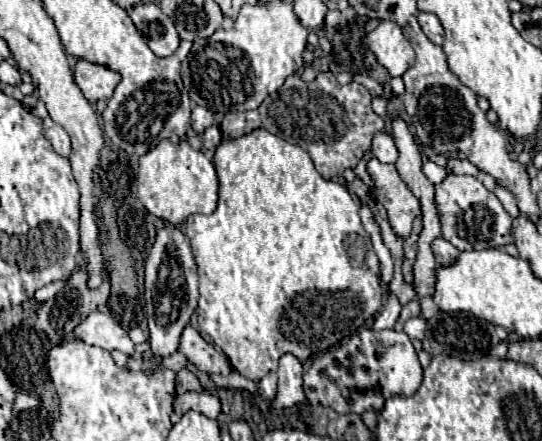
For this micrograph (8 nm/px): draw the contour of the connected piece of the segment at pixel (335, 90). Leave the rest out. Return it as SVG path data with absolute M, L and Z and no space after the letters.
M321 72L313 82L303 82L297 74L289 76L285 84L271 92L263 104L257 108L257 126L269 130L275 136L281 136L283 140L301 146L305 152L309 152L317 172L325 180L337 180L343 170L355 168L357 162L363 158L363 154L371 148L373 134L385 132L385 122L371 110L371 94L365 90L365 86L351 82L341 86L337 78L331 72Z

